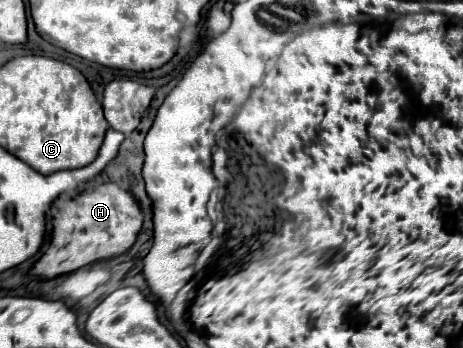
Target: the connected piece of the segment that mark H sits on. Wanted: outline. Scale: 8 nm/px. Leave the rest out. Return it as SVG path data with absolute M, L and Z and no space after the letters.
M106 184L88 190L72 200L60 202L54 208L54 218L56 224L52 244L32 268L32 274L40 278L54 278L76 268L82 268L84 264L92 264L96 260L112 258L126 252L134 244L136 234L142 226L140 206L128 190L122 190L116 184Z

